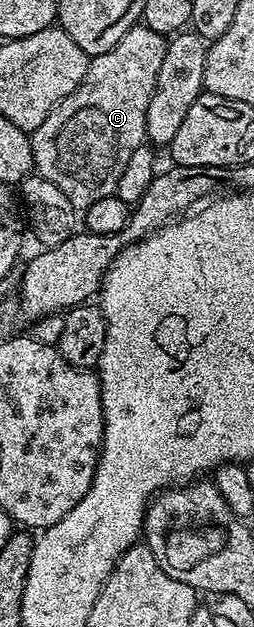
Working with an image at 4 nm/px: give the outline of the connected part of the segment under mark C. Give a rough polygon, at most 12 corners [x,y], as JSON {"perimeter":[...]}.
{"perimeter":[[128,29],[29,132],[75,209],[147,142],[167,36]]}

